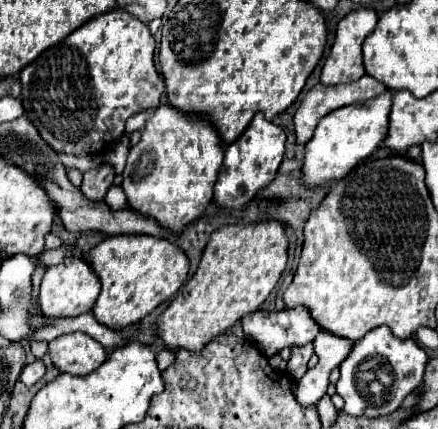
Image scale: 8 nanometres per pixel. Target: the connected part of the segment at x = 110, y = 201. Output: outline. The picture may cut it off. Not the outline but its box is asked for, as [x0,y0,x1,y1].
[106,186,126,210]

